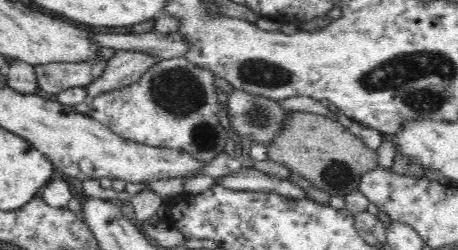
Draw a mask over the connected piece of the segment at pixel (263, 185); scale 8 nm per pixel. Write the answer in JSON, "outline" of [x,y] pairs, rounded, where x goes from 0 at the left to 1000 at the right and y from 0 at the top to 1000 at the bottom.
{"outline":[[[528,668],[520,692],[469,716],[469,740],[524,764],[594,768],[646,800],[677,796],[668,788],[664,756],[633,728],[633,720],[611,716],[603,700],[585,700],[585,692],[572,692],[563,676],[541,668]]]}

